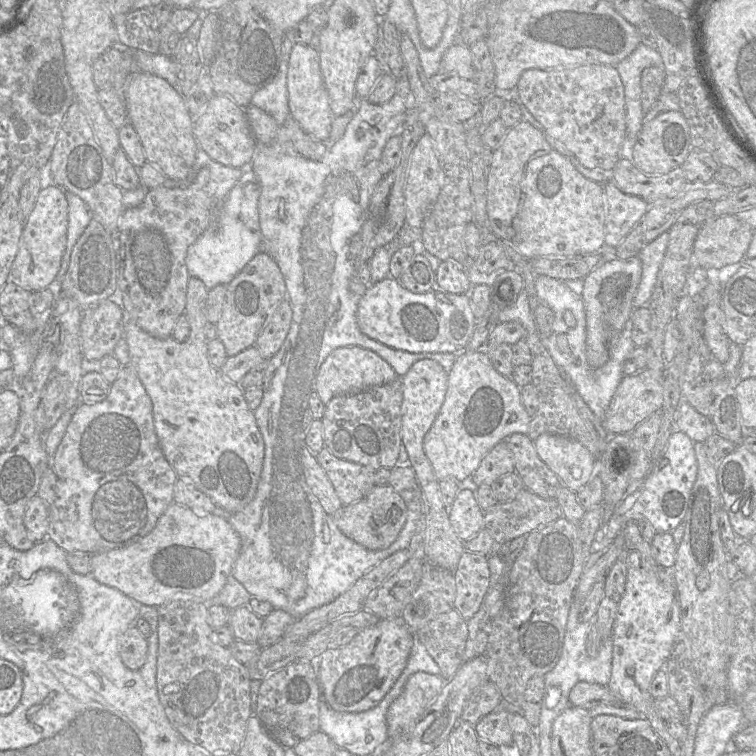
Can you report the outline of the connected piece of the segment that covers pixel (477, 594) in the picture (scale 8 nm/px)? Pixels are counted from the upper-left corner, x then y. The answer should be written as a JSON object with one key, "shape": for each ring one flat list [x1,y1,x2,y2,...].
{"shape":[[465,550,454,571,456,596,454,609,468,621,483,604,490,589,487,556]]}

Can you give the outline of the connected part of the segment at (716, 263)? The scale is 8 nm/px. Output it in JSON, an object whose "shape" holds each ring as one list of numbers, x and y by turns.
{"shape":[[736,215,710,218,694,242,691,267,721,269,745,259,753,230]]}

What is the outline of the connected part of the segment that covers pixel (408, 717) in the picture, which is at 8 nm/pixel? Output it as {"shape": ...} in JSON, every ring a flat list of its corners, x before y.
{"shape":[[426,672,412,674,386,714,388,741,401,739,439,695,445,680]]}

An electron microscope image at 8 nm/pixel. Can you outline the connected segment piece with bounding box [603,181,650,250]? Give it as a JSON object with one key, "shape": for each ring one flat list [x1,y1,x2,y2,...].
{"shape":[[608,181,605,193,605,248,616,249,646,214,649,204,637,196,620,191]]}

